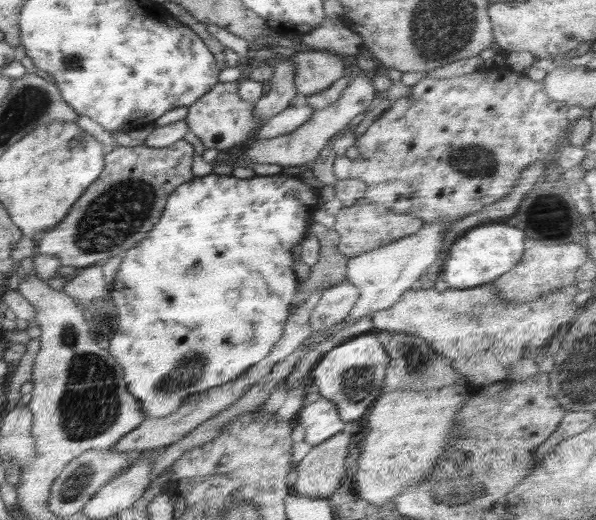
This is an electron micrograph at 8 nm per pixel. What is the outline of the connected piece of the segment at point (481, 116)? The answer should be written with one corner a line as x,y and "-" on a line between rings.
476,71
465,76
457,76
454,78
433,80
425,77
418,84
411,88
409,98
413,100
399,98
393,102
391,108
379,116
377,120
367,128
367,131
355,141
355,148
359,150
359,158
367,160
367,168
359,176
362,182
365,182
366,192
364,193
364,200
370,203
382,204
385,208
396,213
413,213
417,217
423,219
425,223
447,223
449,221
462,220
469,216
469,211
477,212
479,207
486,204
489,205
495,201
499,201
501,196
505,196
509,192
509,188
515,187
521,171
533,164
536,160
545,160
550,152
557,151
557,143
559,134
572,126
572,122
568,120
567,112
568,105
566,102
560,100
553,100
549,98
544,92
543,82
534,82
525,75
509,72
509,74
499,74
495,72

